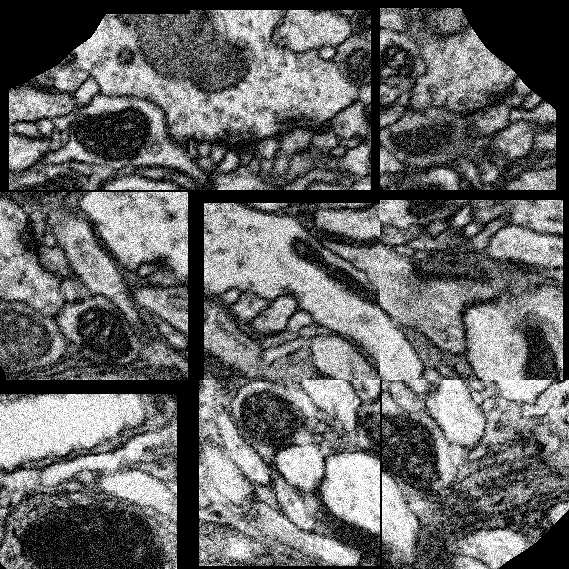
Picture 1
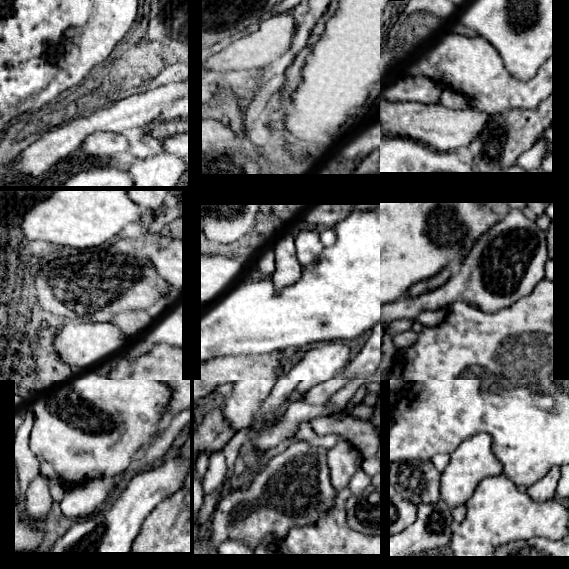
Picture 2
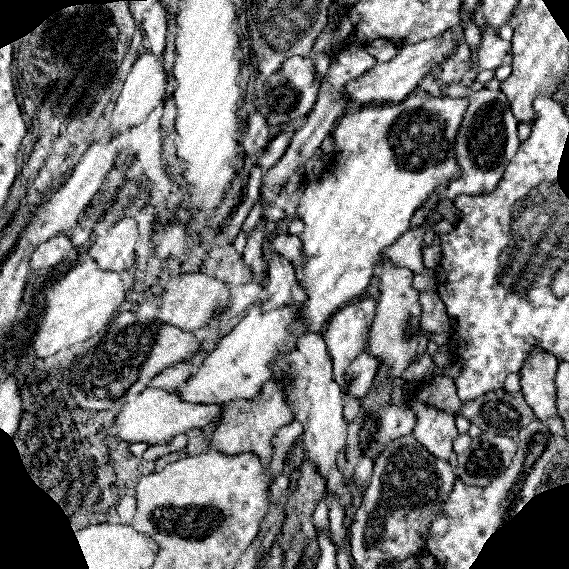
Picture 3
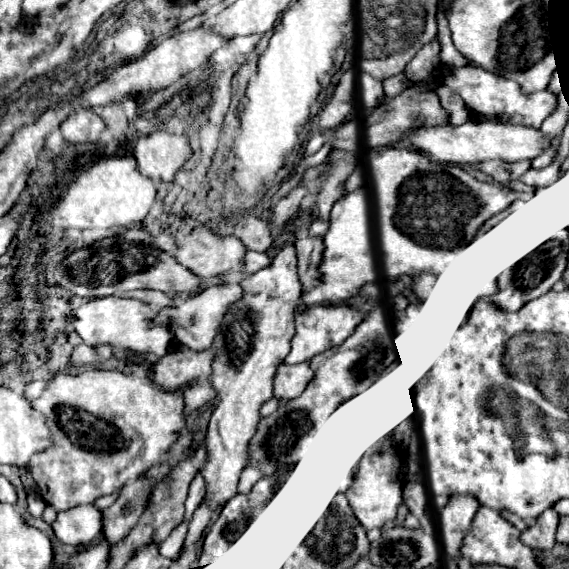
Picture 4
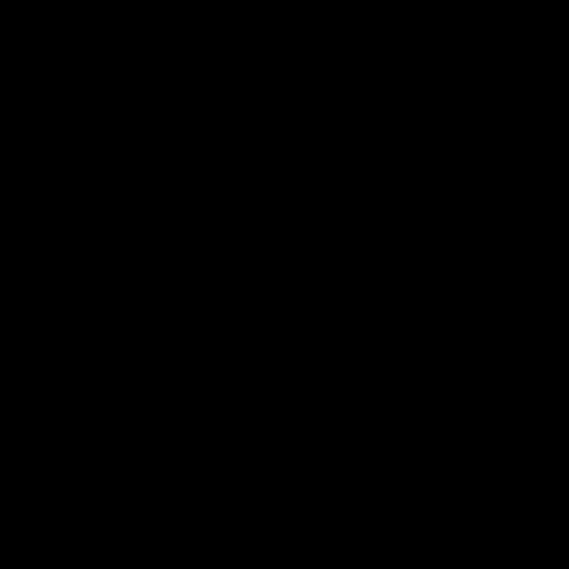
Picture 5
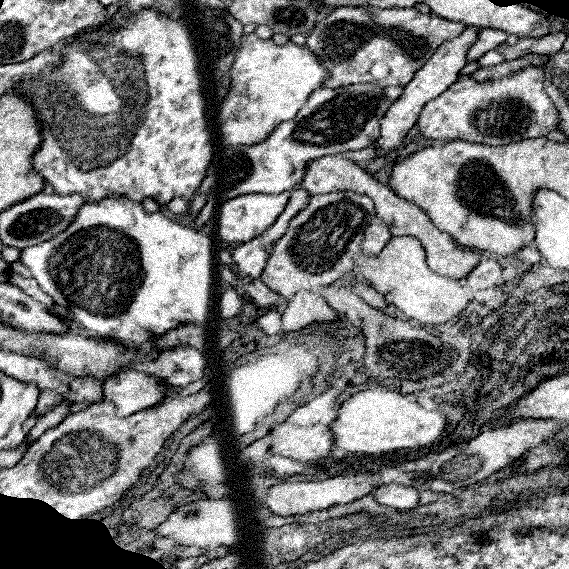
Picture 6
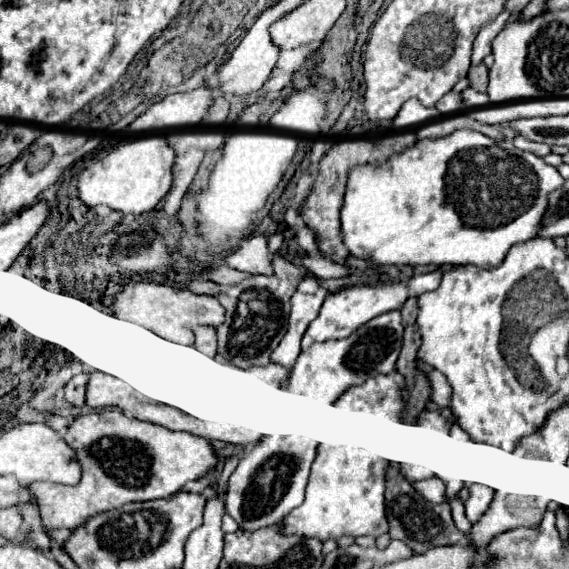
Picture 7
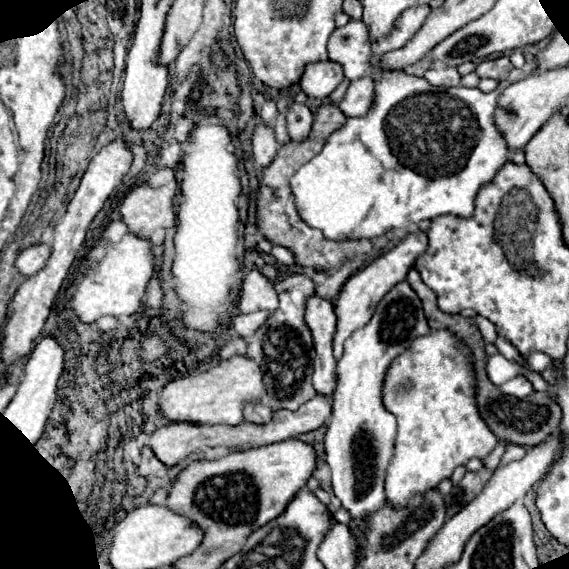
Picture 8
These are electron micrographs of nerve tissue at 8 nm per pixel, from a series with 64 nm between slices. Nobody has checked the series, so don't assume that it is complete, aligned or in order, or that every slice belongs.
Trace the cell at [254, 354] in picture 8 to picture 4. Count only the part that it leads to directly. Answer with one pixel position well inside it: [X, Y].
[255, 335]

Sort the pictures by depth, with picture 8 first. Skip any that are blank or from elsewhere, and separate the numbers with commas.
8, 7, 6, 4, 3, 2, 1

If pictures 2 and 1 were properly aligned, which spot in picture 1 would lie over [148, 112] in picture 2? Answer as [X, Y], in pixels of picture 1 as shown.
[251, 504]

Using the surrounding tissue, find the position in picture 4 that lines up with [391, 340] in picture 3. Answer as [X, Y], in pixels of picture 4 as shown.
[347, 364]

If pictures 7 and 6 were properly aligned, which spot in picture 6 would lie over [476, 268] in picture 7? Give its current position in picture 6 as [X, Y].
[138, 197]

